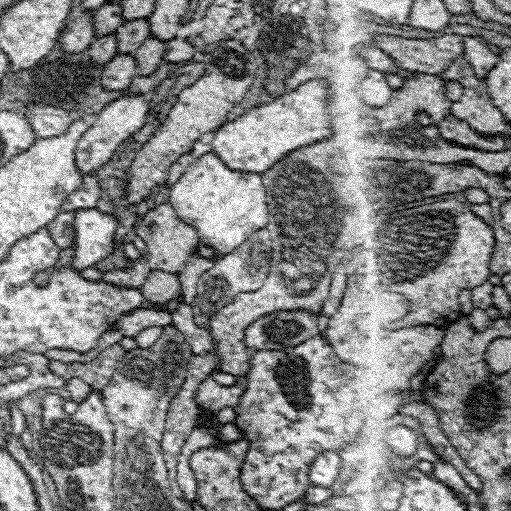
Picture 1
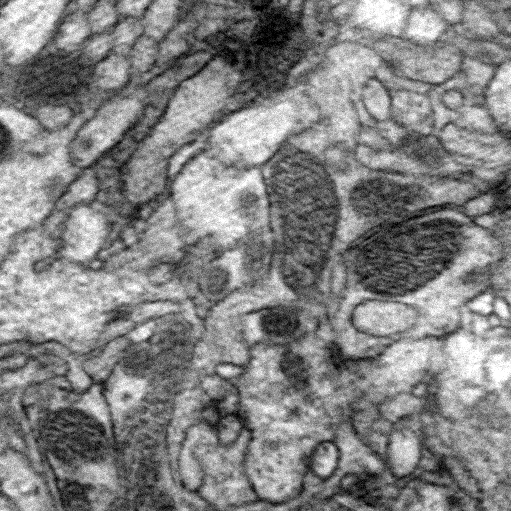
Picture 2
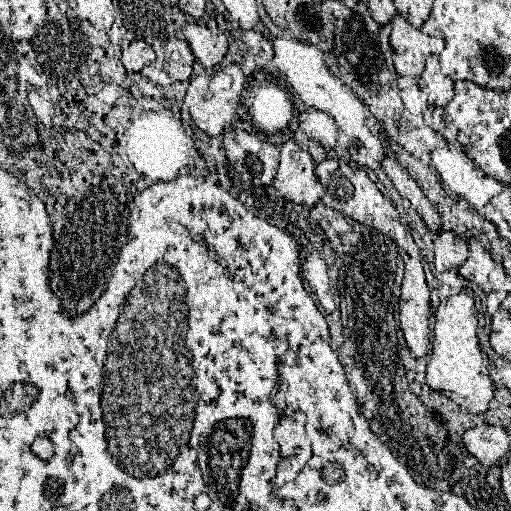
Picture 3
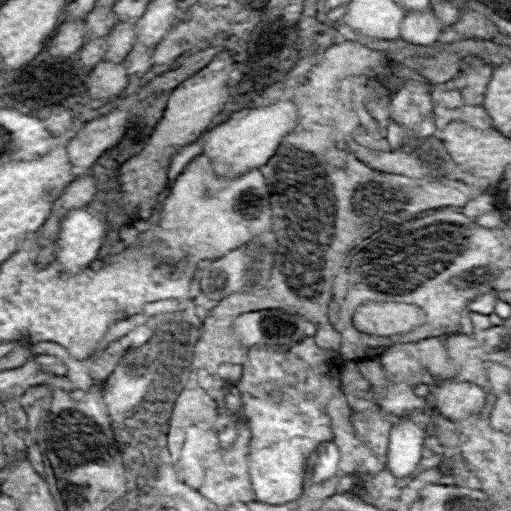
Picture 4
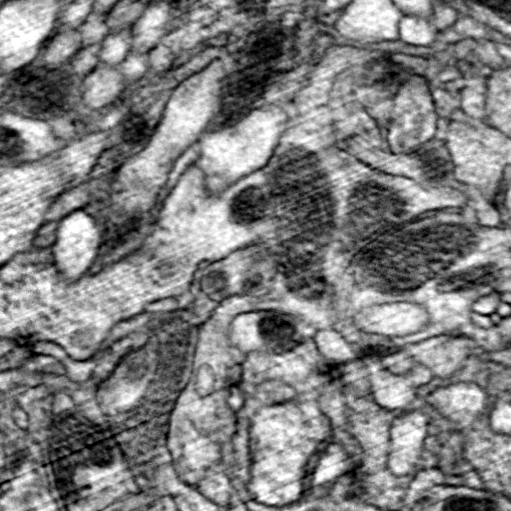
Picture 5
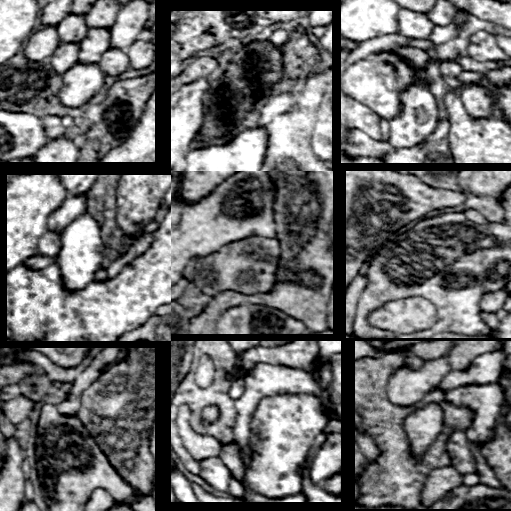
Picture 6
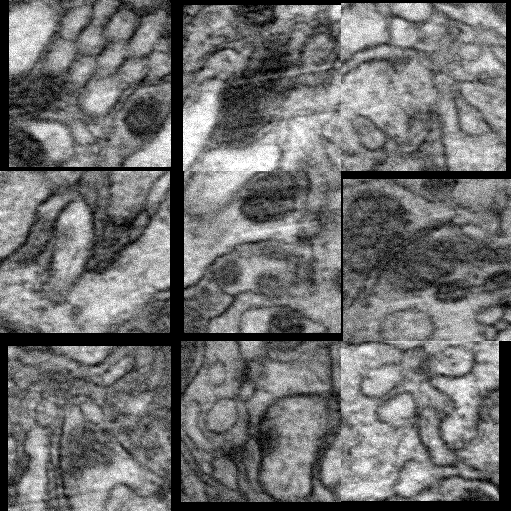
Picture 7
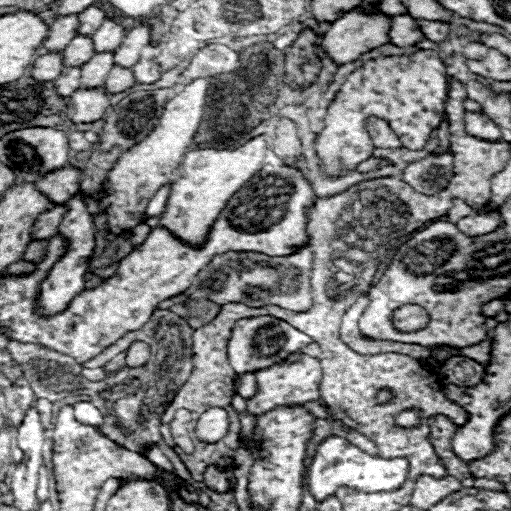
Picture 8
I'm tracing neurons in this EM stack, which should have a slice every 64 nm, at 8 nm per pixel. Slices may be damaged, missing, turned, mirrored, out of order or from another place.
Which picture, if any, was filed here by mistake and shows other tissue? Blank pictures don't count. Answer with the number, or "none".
3

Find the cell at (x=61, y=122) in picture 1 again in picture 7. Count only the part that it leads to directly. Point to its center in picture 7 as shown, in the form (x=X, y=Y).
(x=79, y=131)

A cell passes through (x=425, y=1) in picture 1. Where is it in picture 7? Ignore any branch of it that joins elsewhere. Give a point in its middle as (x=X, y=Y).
(x=403, y=34)

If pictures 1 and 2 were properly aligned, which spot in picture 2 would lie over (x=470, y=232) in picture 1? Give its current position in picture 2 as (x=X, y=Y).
(x=470, y=241)

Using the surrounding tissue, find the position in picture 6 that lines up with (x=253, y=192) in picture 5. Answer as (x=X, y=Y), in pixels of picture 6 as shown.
(x=245, y=185)

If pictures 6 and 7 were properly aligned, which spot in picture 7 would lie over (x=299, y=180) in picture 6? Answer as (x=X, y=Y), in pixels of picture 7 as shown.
(x=320, y=179)

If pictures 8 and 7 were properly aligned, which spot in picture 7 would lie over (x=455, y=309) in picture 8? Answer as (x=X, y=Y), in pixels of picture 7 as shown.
(x=457, y=317)

